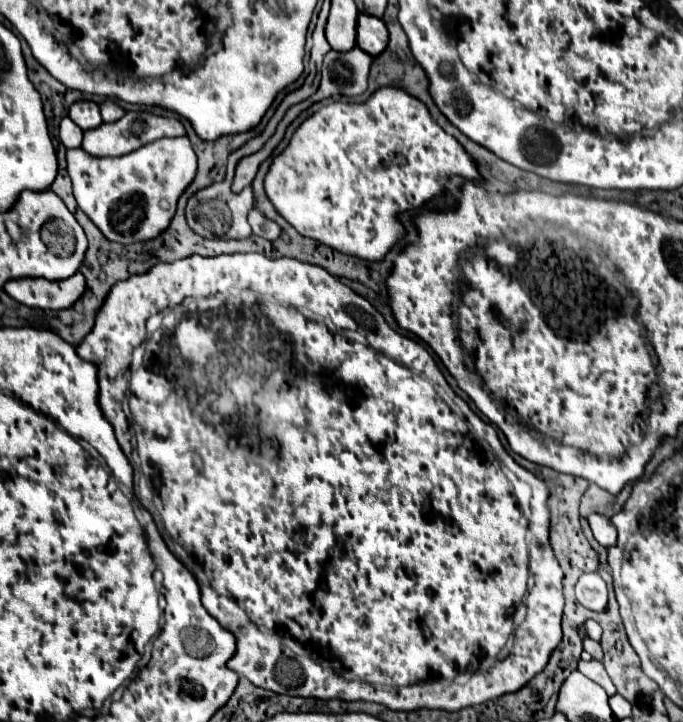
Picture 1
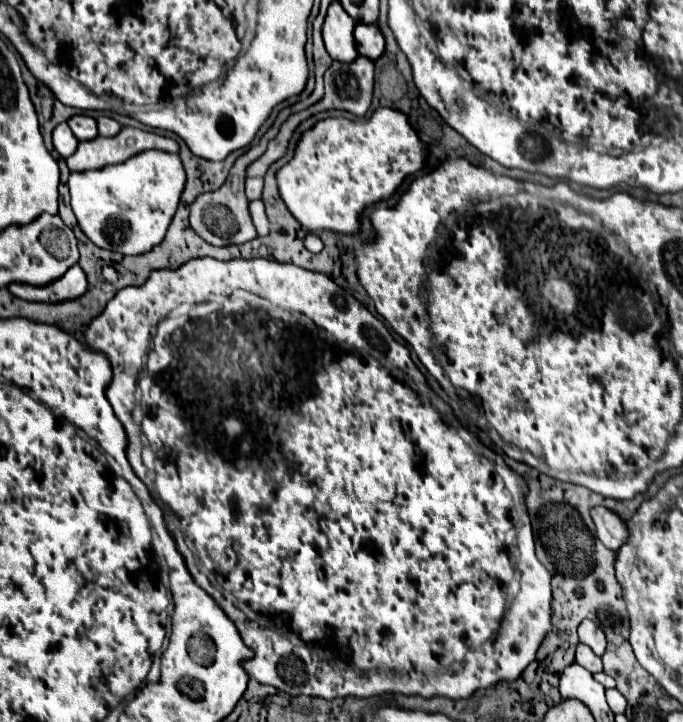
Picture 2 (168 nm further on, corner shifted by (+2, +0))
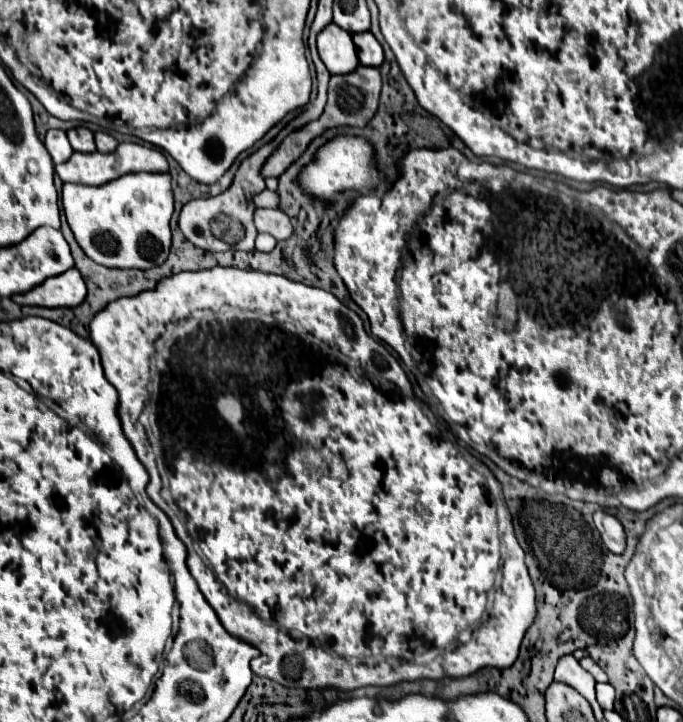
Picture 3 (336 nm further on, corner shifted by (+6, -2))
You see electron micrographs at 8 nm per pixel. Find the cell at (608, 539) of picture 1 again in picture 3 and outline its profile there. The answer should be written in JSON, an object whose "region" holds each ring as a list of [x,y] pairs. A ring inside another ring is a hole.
{"region":[[[598,510],[598,512],[594,512],[594,524],[596,524],[606,548],[614,554],[622,554],[626,548],[626,534],[624,534],[620,520],[608,512]]]}

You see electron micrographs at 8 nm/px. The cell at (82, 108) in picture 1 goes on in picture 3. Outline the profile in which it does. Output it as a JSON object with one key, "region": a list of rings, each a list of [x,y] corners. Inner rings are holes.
{"region":[[[84,126],[68,130],[68,140],[76,152],[94,152],[96,150],[94,134]]]}

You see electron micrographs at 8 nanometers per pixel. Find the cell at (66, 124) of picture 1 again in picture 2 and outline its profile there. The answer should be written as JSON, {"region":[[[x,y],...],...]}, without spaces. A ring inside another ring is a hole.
{"region":[[[58,124],[52,132],[52,144],[56,148],[56,152],[62,156],[62,158],[68,158],[76,152],[76,146],[78,146],[78,140],[76,136],[70,132],[68,124]]]}

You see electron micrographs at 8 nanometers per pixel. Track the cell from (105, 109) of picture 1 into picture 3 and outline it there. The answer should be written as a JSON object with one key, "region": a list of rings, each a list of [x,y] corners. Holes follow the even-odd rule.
{"region":[[[104,130],[94,132],[94,138],[96,138],[96,148],[98,148],[100,152],[112,152],[112,150],[118,146],[116,138],[110,136],[110,134],[104,132]]]}

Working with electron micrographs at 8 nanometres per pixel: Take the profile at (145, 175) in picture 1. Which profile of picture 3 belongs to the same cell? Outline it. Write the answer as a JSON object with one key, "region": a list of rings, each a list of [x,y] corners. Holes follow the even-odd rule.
{"region":[[[130,172],[102,186],[64,184],[62,204],[76,242],[96,264],[106,268],[160,266],[170,250],[170,216],[174,194],[168,172]]]}

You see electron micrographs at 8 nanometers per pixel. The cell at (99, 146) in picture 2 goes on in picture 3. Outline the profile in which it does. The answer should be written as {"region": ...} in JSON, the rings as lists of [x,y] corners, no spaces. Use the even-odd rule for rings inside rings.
{"region":[[[122,142],[114,152],[108,152],[108,154],[74,152],[68,162],[56,166],[56,172],[62,178],[62,182],[88,184],[88,186],[100,186],[100,184],[110,182],[128,172],[166,172],[166,170],[168,170],[168,160],[158,148],[142,146],[142,144],[134,144],[134,142]]]}

